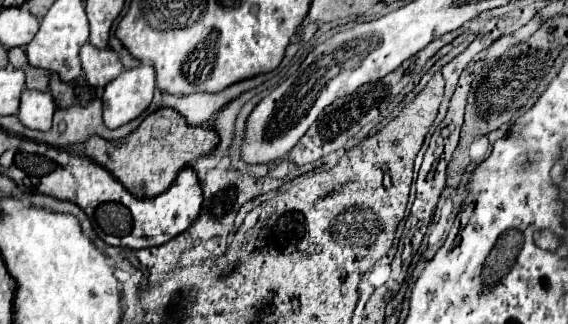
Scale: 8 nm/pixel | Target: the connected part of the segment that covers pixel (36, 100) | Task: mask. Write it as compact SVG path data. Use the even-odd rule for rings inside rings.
M24 90L22 100L20 100L18 118L26 128L50 130L54 110L56 110L56 104L54 104L50 92Z

